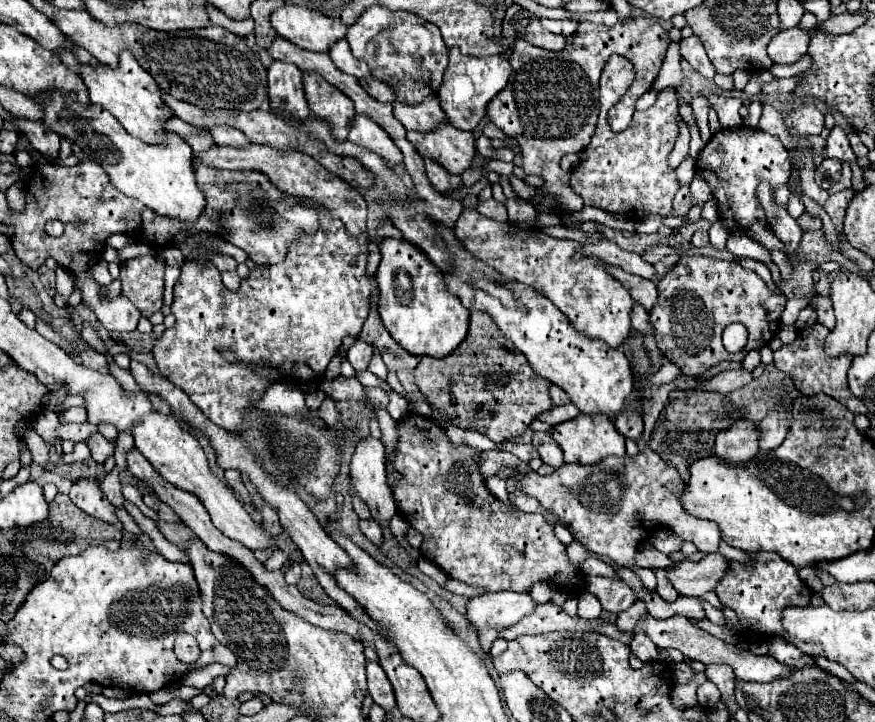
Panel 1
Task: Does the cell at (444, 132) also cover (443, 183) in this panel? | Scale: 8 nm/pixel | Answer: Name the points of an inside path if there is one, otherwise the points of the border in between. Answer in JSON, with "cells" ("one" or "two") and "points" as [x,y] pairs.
{"cells":"two","points":[[423,157],[435,160],[436,162],[438,162],[438,164],[441,164],[444,168],[446,168],[448,172],[451,172],[452,174],[461,175]]}

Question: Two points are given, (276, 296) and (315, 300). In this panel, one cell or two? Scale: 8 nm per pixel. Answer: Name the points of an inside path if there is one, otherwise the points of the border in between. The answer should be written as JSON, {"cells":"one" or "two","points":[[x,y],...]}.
{"cells":"one","points":[[313,301]]}

